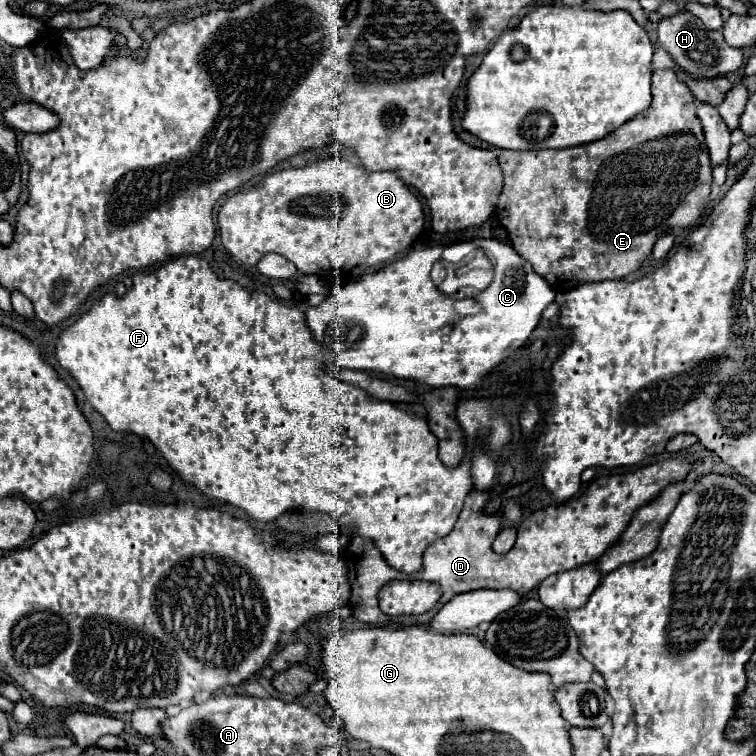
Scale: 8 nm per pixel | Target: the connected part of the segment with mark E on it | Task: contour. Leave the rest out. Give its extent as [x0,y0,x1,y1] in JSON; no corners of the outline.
[496,69,712,291]

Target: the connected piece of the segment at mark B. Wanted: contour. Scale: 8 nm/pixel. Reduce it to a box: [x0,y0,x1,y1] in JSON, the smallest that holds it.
[218,159,425,282]

